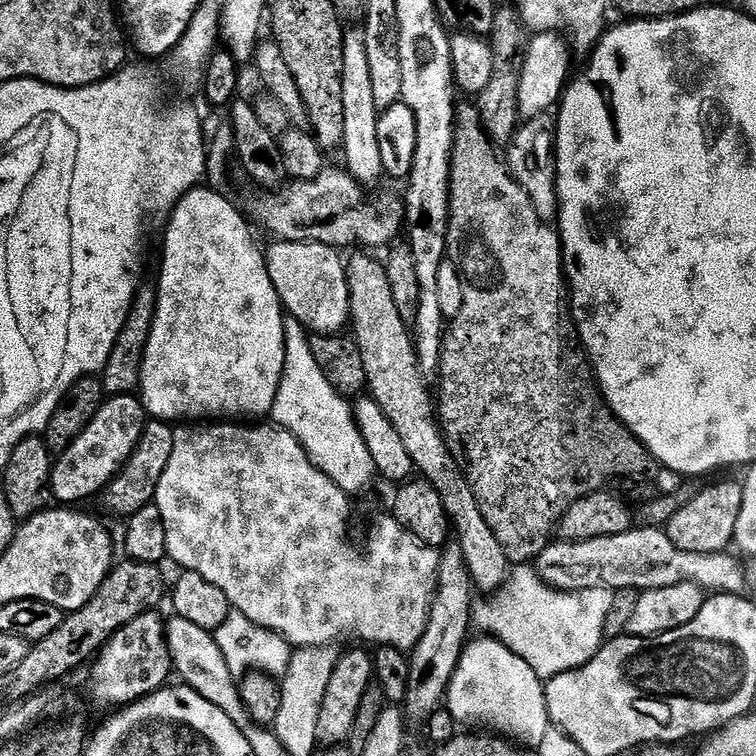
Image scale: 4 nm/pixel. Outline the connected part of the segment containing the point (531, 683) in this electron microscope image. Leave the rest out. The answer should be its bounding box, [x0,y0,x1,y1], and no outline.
[446,638,550,746]

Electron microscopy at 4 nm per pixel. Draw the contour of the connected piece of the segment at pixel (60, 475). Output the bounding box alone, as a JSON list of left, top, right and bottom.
[52,395,146,506]

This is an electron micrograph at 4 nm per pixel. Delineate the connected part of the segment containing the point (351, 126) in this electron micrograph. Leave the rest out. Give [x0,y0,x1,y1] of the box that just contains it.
[342,29,383,184]

